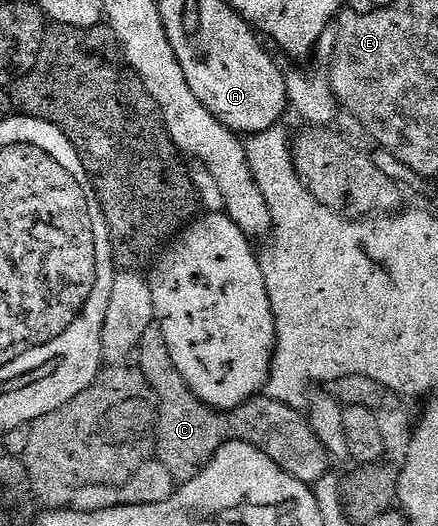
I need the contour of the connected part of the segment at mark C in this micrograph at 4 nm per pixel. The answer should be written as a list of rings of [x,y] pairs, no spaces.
[[[155,324],[144,332],[142,342],[136,351],[137,365],[140,367],[142,375],[148,380],[148,384],[154,389],[154,394],[158,397],[158,445],[156,447],[157,461],[172,472],[175,483],[190,482],[200,473],[204,467],[218,453],[224,444],[229,442],[247,442],[252,444],[257,450],[263,450],[288,476],[307,484],[313,484],[320,480],[331,469],[332,459],[327,454],[324,444],[316,436],[316,432],[310,426],[310,419],[302,410],[294,410],[288,404],[269,396],[255,396],[242,406],[237,406],[234,410],[216,410],[206,402],[201,402],[188,388],[184,376],[174,367],[174,362],[170,359],[168,344],[164,340],[164,332],[161,326]]]

